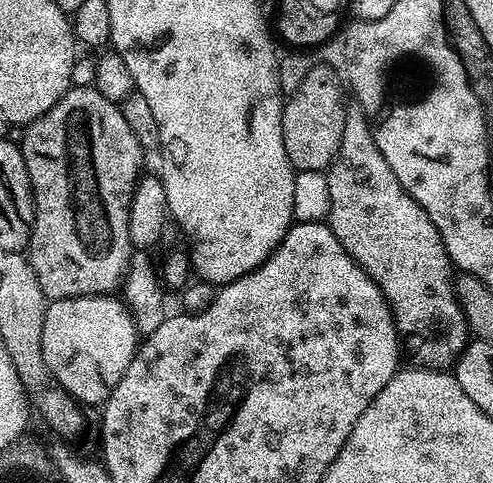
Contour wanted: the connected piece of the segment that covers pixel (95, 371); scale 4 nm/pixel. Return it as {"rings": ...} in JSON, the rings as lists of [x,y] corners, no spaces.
{"rings":[[[113,296],[58,298],[45,307],[41,341],[45,366],[54,383],[86,407],[100,407],[109,399],[139,345],[139,334],[125,302],[115,299]]]}

